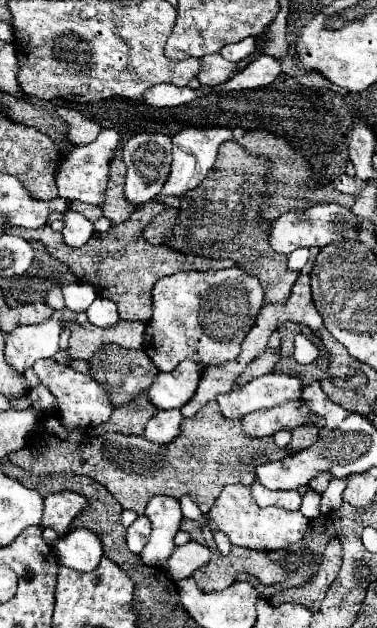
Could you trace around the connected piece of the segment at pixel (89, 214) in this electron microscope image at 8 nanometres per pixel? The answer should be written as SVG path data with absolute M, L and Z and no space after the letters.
M72 201L70 203L70 209L82 213L86 219L90 221L96 221L100 215L102 215L102 207L96 207L96 205L84 205L84 203L78 203L78 201Z

